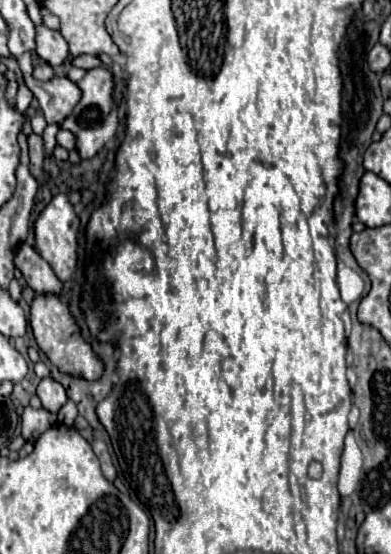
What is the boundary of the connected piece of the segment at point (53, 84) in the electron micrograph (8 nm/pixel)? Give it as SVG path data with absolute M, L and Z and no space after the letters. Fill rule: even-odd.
M23 55L19 59L23 81L27 89L35 95L39 101L39 107L47 119L47 123L61 123L73 107L79 103L81 91L75 83L71 83L67 77L53 77L49 81L35 81L31 75L31 57Z

